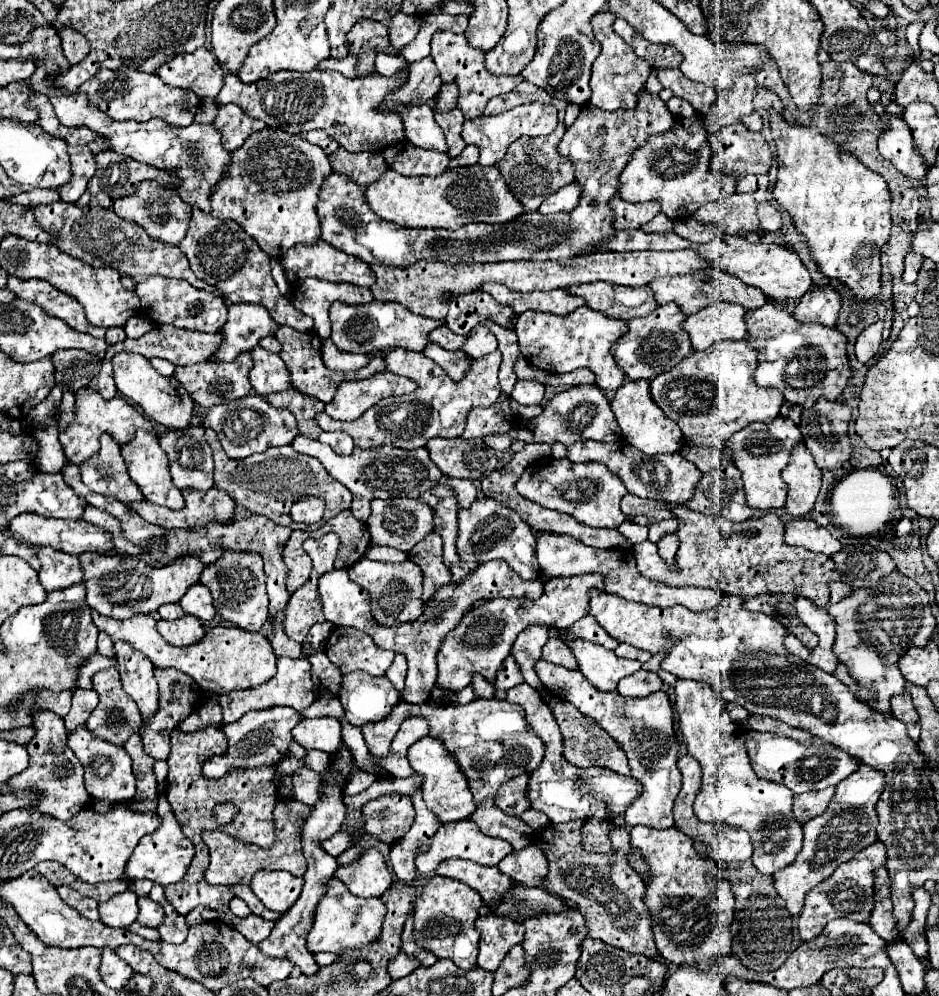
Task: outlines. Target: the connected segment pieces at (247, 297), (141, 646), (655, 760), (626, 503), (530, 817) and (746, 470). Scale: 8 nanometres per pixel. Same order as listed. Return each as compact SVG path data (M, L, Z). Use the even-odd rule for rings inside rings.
M192 207L188 235L178 243L178 247L188 257L190 269L198 279L206 281L218 291L224 291L226 303L264 305L280 325L288 325L296 331L312 329L312 317L300 313L288 297L280 295L270 275L270 257L258 247L252 235L248 235L236 221L222 221L198 207Z
M92 611L92 621L100 631L106 631L112 641L126 641L142 655L150 657L156 667L176 667L190 675L204 691L212 693L230 693L232 689L250 689L266 683L276 673L276 657L262 633L246 633L238 627L212 627L206 635L188 647L174 647L164 643L160 633L156 631L156 621L152 615L134 615L130 619L118 621L112 617L104 617Z
M544 659L534 665L534 671L552 695L570 701L574 707L578 707L580 713L596 719L596 723L624 747L630 761L632 777L644 787L640 799L636 799L624 813L626 827L634 827L640 823L652 825L656 829L666 829L674 825L672 807L682 785L682 775L676 767L678 741L672 729L672 707L668 695L664 691L656 691L646 697L624 697L618 691L600 691L590 685L580 671L570 671Z
M624 495L622 511L630 521L634 521L638 525L652 525L652 523L674 517L668 503L652 501L652 499L640 499L634 495Z
M528 809L524 811L524 815L520 815L524 819L524 823L528 823L534 831L540 831L542 827L548 825L548 817L542 813L542 811L536 811L536 809Z
M778 417L776 421L764 425L764 423L752 423L744 427L744 431L738 431L730 439L732 453L736 455L736 467L742 473L744 481L744 495L746 503L752 509L758 511L770 511L784 505L786 499L786 483L780 477L780 471L788 465L788 459L792 455L792 449L796 449L802 443L802 433L796 427L794 421L786 417Z

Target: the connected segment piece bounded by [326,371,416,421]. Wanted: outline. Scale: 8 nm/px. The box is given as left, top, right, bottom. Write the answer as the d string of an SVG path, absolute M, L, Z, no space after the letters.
M388 371L372 375L364 381L344 381L334 399L326 405L326 413L338 421L354 421L380 399L412 391L416 391L416 383L412 379Z

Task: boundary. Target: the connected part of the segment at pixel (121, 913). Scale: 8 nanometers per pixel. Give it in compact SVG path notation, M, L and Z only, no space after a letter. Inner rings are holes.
M124 891L114 895L110 901L100 903L100 921L108 927L130 927L138 917L138 895L134 891Z

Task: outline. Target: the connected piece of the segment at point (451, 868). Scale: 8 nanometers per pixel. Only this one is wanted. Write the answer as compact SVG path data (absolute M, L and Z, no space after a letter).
M448 859L438 867L438 875L458 879L478 891L486 905L496 903L506 889L512 885L510 877L500 873L496 867L480 867L472 861L462 861L462 859Z

